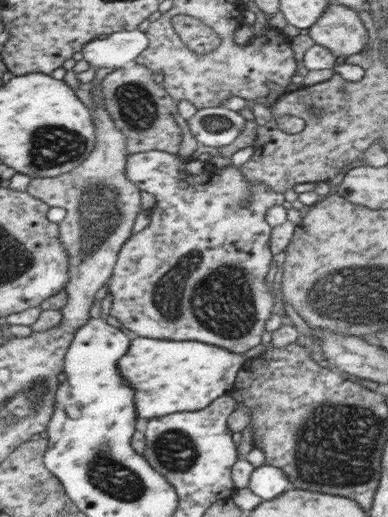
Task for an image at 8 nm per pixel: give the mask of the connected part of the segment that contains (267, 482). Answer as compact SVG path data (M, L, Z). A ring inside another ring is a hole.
M265 464L253 469L246 487L255 496L263 498L263 501L275 498L275 496L291 488L287 476L279 468Z

